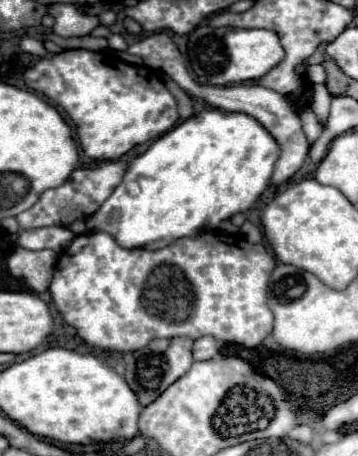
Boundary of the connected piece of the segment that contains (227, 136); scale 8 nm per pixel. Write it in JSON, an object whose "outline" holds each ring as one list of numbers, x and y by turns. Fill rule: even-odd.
{"outline":[[205,108,157,138,143,154,131,160,115,192,91,218,87,218,87,232,105,232,127,250,159,250,161,246,169,246,169,242,177,242,177,238,195,238,201,230,215,230,233,214,247,212,269,186,277,158,277,142,255,118,239,112,221,114,219,110]]}

